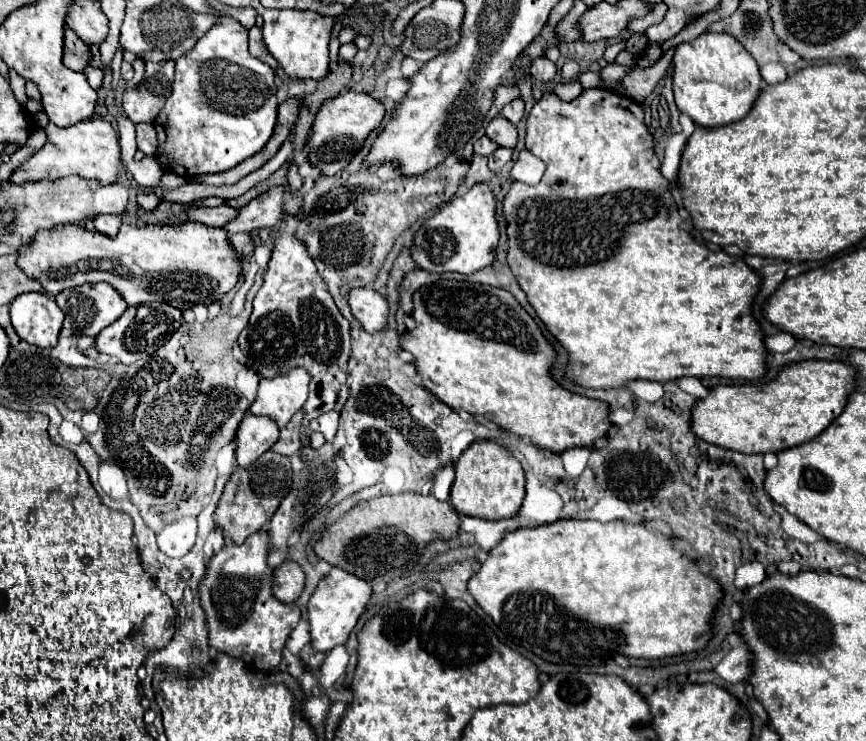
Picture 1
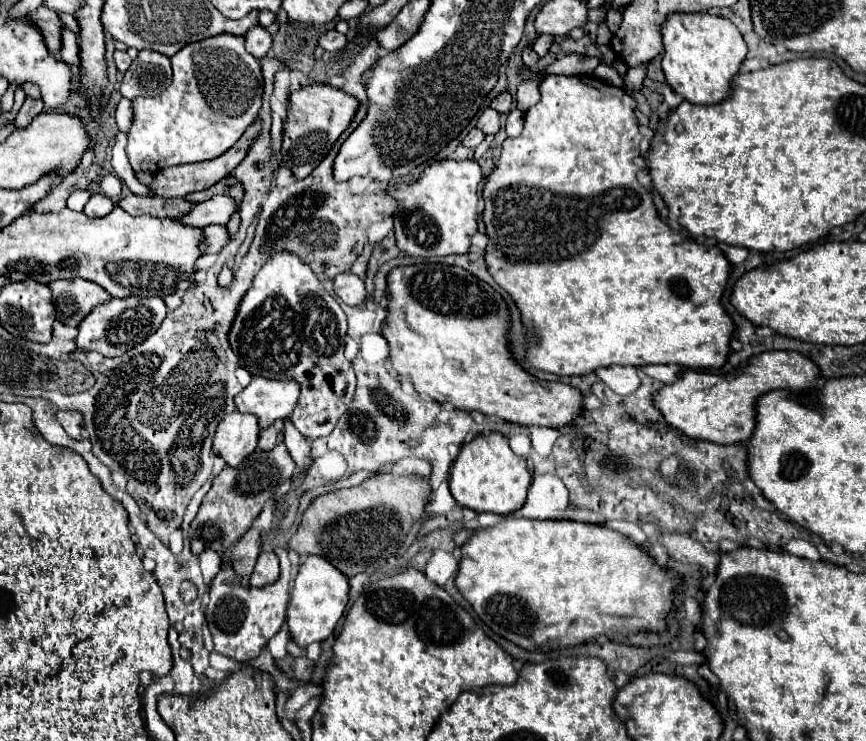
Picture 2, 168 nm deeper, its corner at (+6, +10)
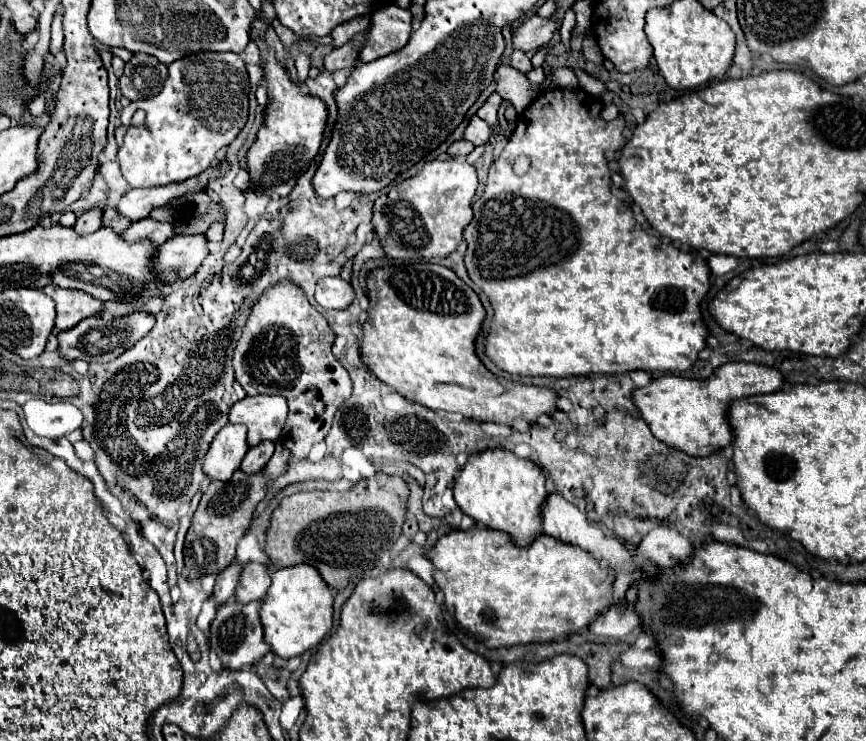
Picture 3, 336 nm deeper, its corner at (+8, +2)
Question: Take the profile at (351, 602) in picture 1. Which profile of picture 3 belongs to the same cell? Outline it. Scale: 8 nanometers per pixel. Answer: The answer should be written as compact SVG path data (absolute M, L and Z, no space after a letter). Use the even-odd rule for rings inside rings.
M307 564L279 568L271 574L271 586L263 598L259 618L265 632L265 642L271 646L275 656L301 656L305 650L317 646L333 628L333 592L327 584L323 584L319 572Z

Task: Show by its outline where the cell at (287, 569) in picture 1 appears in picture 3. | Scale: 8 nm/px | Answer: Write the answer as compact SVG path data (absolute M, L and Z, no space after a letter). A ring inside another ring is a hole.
M259 562L243 564L241 574L239 574L239 582L235 588L235 600L239 604L261 600L263 592L267 592L269 582L271 582L271 574L265 564L259 564Z

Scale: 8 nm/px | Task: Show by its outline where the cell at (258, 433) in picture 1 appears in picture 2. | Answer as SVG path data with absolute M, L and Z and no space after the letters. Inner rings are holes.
M243 412L227 414L215 432L215 454L225 458L225 462L235 468L257 448L259 432L261 428L257 416Z

